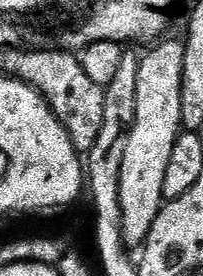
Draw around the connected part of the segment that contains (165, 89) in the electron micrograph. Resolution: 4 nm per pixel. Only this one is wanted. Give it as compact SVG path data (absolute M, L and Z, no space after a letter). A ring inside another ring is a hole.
M165 37L156 45L150 46L146 55L140 56L139 85L135 92L135 121L127 137L127 149L123 153L123 165L119 177L119 205L122 207L122 237L129 249L140 248L155 225L161 208L166 202L163 197L163 177L167 174L167 164L175 141L182 134L181 125L181 90L183 89L183 57L185 44L180 38Z

